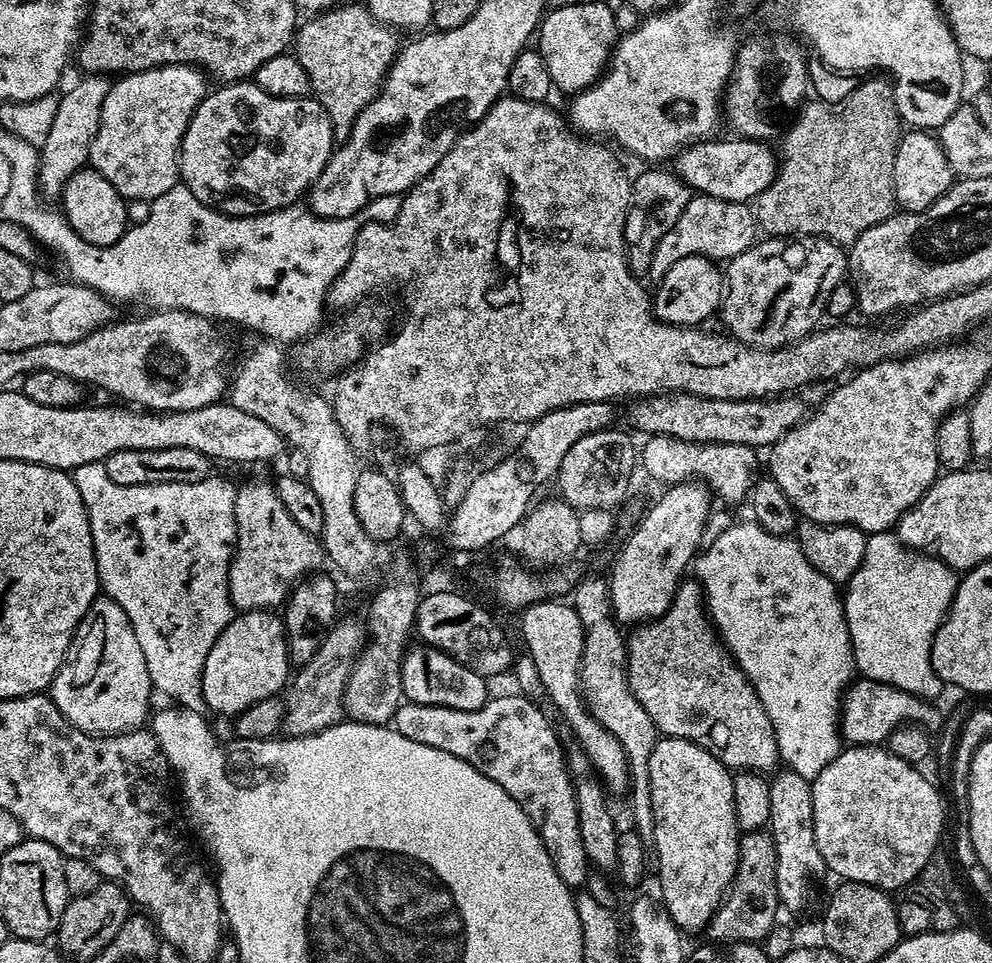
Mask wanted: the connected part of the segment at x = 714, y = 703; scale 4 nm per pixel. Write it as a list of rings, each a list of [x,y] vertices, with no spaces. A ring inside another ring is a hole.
[[[688,579],[677,587],[672,604],[657,620],[631,629],[632,637],[626,640],[630,690],[653,719],[657,731],[665,737],[676,736],[702,746],[729,770],[771,773],[781,763],[774,726],[758,698],[756,687],[748,681],[748,675],[738,667],[712,627],[703,588],[695,579]]]

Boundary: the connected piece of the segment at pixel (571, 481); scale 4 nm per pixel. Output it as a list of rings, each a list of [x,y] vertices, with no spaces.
[[[605,430],[595,432],[570,446],[566,458],[562,458],[558,481],[559,495],[571,508],[615,509],[616,503],[628,492],[628,479],[632,476],[632,467],[637,467],[638,452],[632,449],[632,440],[624,432]]]

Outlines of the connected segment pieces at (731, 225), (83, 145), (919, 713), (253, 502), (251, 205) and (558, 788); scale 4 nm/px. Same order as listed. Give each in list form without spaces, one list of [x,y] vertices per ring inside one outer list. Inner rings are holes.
[[[693,195],[686,210],[682,210],[682,218],[678,218],[678,222],[674,222],[672,229],[658,242],[648,276],[658,282],[664,277],[666,270],[670,270],[674,262],[678,262],[678,258],[687,256],[706,256],[713,262],[732,260],[757,243],[756,232],[758,233],[756,214],[748,204]]]
[[[88,74],[83,78],[85,80],[78,81],[65,96],[59,97],[50,134],[47,135],[45,144],[38,148],[36,183],[41,197],[59,197],[68,179],[89,163],[90,146],[94,142],[94,134],[98,134],[100,111],[102,102],[106,102],[110,80],[104,74]]]
[[[867,678],[853,679],[844,689],[840,701],[840,735],[849,745],[883,745],[894,734],[894,730],[906,724],[915,724],[925,730],[939,729],[942,724],[942,712],[935,703],[922,696],[915,696],[906,690],[898,690],[889,684]]]
[[[252,480],[249,484],[240,484],[234,498],[234,518],[236,519],[236,553],[232,555],[228,571],[228,593],[232,599],[233,609],[240,612],[257,610],[276,610],[287,601],[289,594],[297,583],[309,574],[315,573],[326,557],[321,541],[311,536],[294,518],[290,518],[290,510],[282,506],[282,498],[278,498],[275,487],[271,483],[263,484],[260,480]]]
[[[251,79],[242,80],[235,84],[224,84],[217,88],[220,88],[217,92],[216,89],[209,91],[202,103],[197,106],[196,113],[190,118],[188,129],[180,143],[179,179],[191,190],[194,198],[198,198],[198,202],[219,206],[227,216],[261,216],[267,212],[276,212],[280,208],[293,207],[299,201],[296,199],[299,196],[301,199],[318,178],[318,174],[322,174],[326,162],[332,157],[334,137],[326,110],[315,98],[291,100],[290,98],[278,98],[274,94],[266,94],[266,90],[259,88]]]
[[[518,694],[514,698],[488,699],[478,710],[454,710],[442,706],[401,703],[394,727],[410,742],[446,750],[462,758],[486,778],[498,782],[530,818],[542,838],[558,878],[576,890],[587,881],[590,863],[579,834],[578,806],[564,760],[565,745],[557,729],[544,717],[539,703]]]

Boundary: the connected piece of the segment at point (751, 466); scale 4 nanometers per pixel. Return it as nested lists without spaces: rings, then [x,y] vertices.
[[[672,436],[647,437],[640,450],[640,464],[647,474],[662,486],[683,484],[687,480],[698,479],[707,485],[709,491],[726,502],[745,501],[751,487],[757,481],[757,449],[742,443],[700,444],[696,441],[678,440]]]

